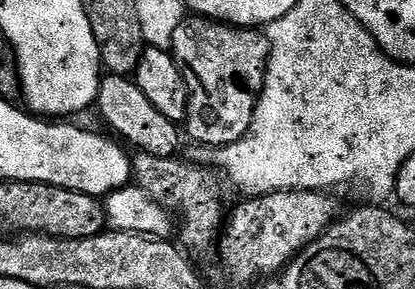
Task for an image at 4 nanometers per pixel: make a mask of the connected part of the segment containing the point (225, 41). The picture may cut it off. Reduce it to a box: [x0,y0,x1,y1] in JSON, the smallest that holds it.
[170,16,270,148]

